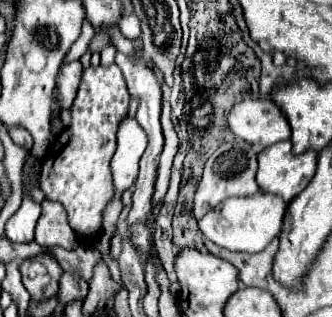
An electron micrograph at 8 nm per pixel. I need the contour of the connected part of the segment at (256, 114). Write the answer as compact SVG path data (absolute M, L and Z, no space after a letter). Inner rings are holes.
M270 99L238 101L228 115L228 125L238 139L252 145L270 147L290 139L288 121Z

